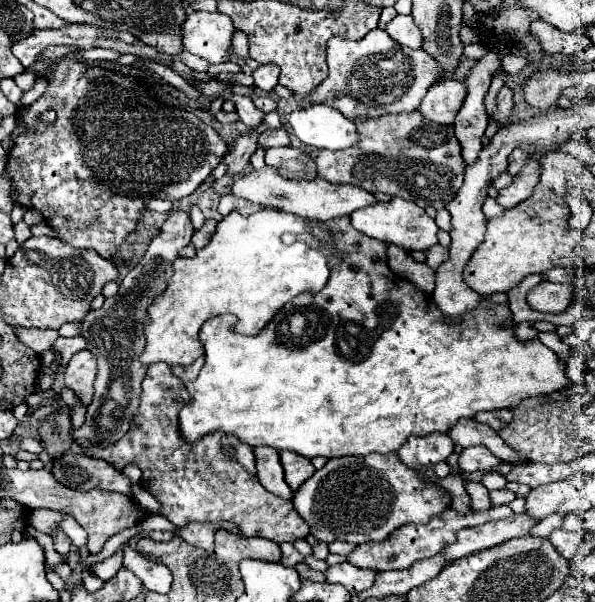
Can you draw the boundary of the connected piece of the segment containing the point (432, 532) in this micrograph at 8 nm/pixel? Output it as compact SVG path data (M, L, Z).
M503 505L503 507L491 507L487 511L467 511L467 513L459 513L453 507L447 507L443 513L435 515L429 523L425 525L415 525L409 523L405 527L399 527L397 531L393 531L387 539L379 541L379 543L363 543L357 545L349 555L347 555L347 563L353 563L355 567L361 569L371 569L371 571L391 571L391 569L407 569L411 567L415 561L423 559L423 557L433 557L437 555L445 545L455 541L455 533L459 529L465 527L475 527L475 525L483 525L487 521L499 521L499 519L509 519L513 517L511 507Z

